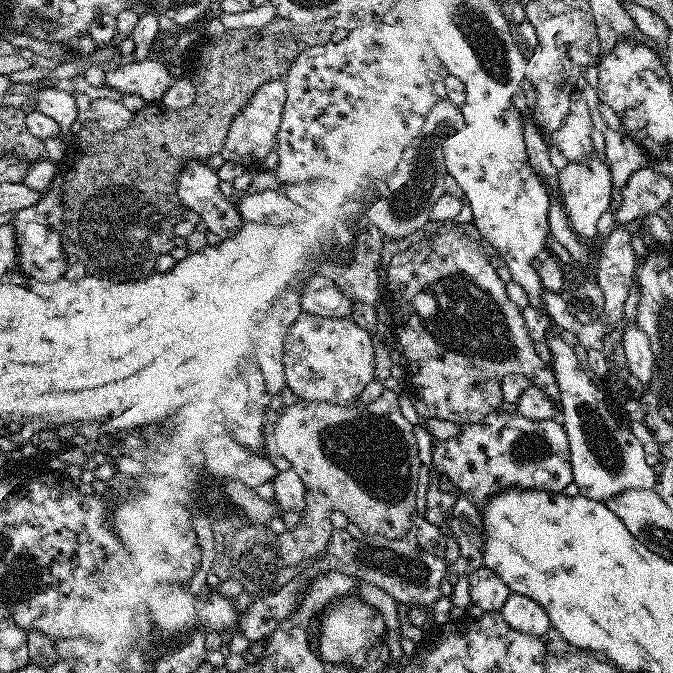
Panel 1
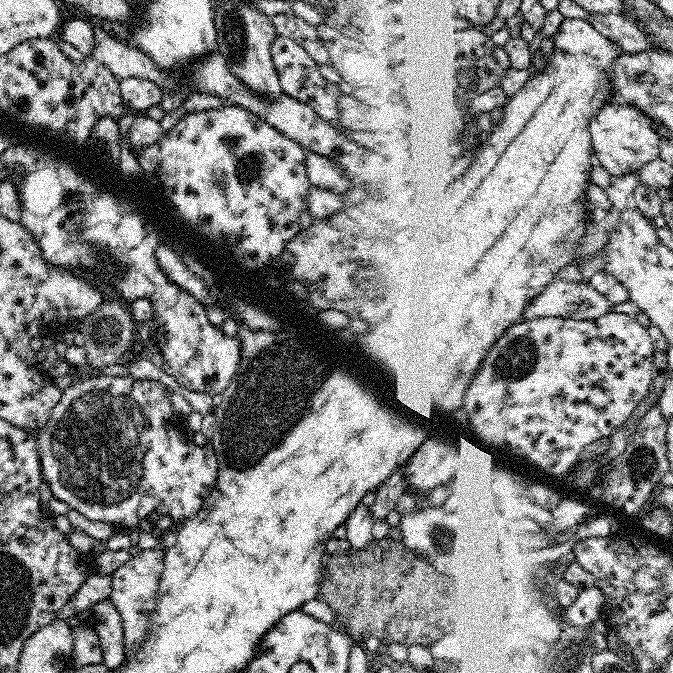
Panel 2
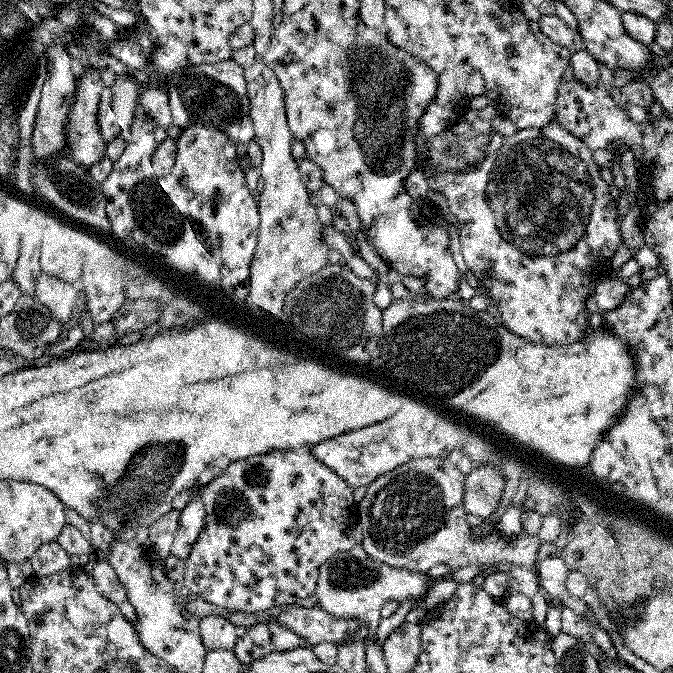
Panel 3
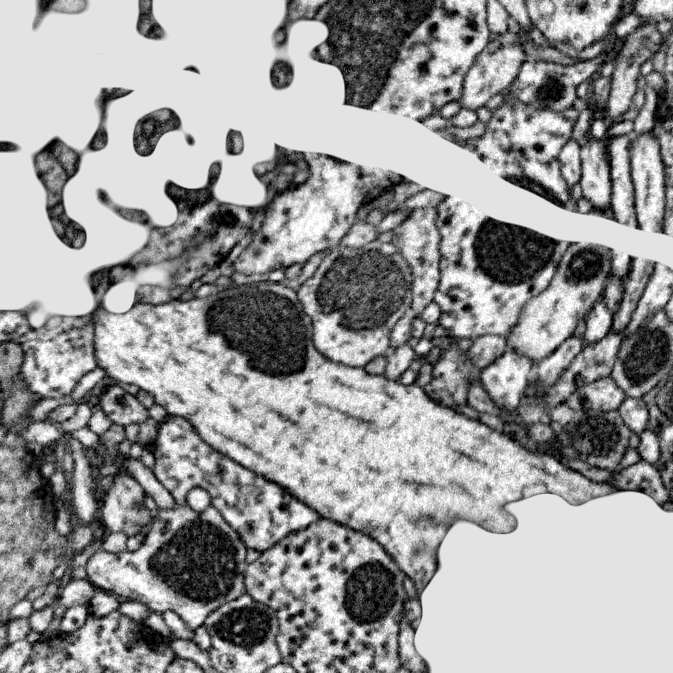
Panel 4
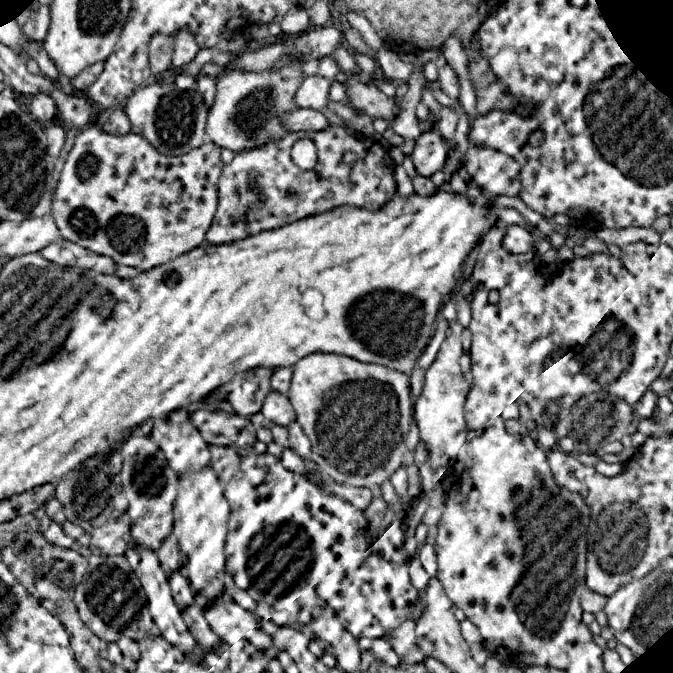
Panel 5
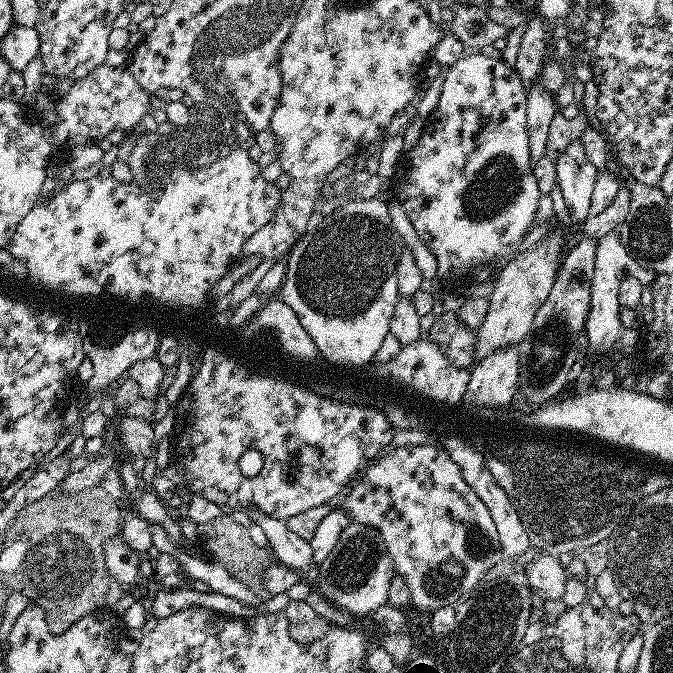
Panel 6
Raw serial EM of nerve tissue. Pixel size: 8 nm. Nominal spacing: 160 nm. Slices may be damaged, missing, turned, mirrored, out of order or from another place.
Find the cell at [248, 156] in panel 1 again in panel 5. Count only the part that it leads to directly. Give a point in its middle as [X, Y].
[247, 112]

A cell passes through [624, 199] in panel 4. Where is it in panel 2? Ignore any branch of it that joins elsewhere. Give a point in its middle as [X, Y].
[299, 79]

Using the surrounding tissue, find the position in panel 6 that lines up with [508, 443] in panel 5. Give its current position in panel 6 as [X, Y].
[285, 155]

